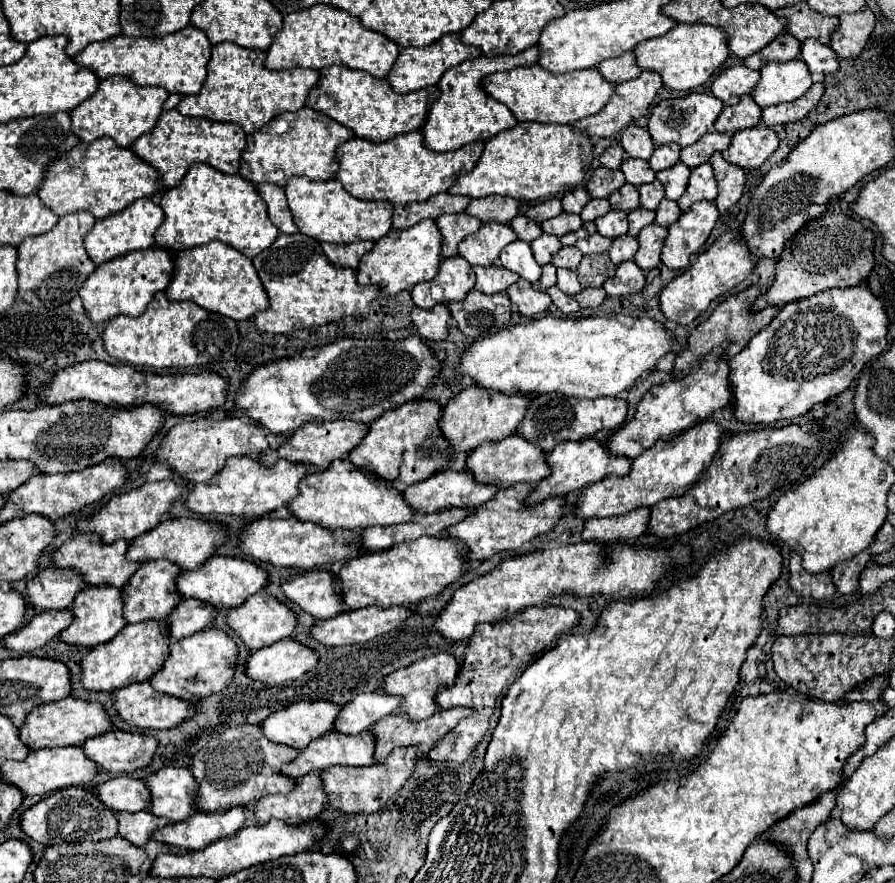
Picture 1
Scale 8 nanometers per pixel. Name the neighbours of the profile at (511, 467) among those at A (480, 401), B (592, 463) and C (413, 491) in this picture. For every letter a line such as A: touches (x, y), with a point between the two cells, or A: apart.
A: touches (492, 442)
B: touches (545, 475)
C: touches (479, 482)

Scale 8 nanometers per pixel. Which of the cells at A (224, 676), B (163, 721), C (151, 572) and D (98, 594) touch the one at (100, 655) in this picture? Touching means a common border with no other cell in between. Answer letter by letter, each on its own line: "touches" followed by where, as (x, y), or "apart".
A: touches (163, 661)
B: touches (129, 685)
C: touches (145, 620)
D: touches (108, 640)

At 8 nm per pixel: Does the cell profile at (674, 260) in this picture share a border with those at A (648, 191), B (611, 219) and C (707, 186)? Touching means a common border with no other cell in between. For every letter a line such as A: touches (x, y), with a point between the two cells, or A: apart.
A: apart
B: apart
C: touches (698, 200)

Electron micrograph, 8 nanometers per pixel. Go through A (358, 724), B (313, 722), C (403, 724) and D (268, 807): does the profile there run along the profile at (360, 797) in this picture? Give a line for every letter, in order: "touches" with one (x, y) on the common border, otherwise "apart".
A: apart
B: apart
C: touches (392, 750)
D: touches (323, 789)

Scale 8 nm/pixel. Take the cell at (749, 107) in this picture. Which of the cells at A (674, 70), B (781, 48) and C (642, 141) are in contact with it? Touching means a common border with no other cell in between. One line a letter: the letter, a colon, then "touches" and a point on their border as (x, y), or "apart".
A: apart
B: apart
C: apart

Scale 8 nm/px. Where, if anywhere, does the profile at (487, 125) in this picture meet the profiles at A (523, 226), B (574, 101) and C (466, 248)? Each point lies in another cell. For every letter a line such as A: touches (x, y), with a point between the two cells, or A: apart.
A: apart
B: touches (498, 100)
C: apart

